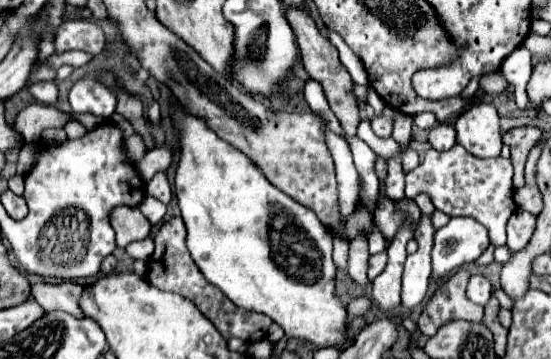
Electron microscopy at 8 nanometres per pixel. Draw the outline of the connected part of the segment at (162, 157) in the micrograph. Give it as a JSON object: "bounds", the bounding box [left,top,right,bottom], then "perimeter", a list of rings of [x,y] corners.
{"bounds":[136,143,172,181],"perimeter":[[[164,143],[164,145],[148,151],[144,155],[144,159],[136,163],[136,169],[140,171],[140,175],[144,177],[144,181],[150,181],[158,171],[166,173],[168,167],[170,167],[170,163],[172,163],[172,147]]]}

